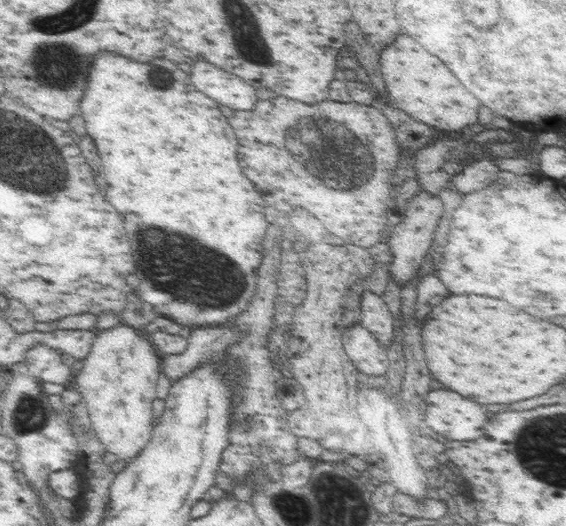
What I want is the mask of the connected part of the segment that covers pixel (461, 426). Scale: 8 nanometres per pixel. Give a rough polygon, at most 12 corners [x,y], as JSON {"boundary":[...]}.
{"boundary":[[429,391],[430,438],[482,437],[486,413],[452,391]]}

